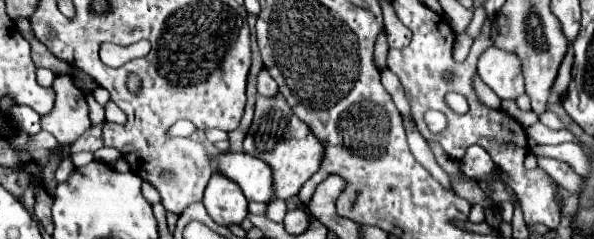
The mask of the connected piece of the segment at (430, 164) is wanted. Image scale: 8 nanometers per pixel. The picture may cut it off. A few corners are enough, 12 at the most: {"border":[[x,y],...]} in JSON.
{"border":[[403,121],[409,149],[441,185],[449,175],[437,165],[425,137],[413,121]]}

